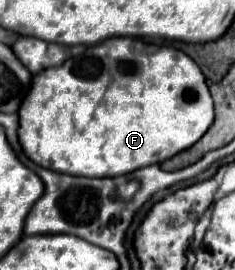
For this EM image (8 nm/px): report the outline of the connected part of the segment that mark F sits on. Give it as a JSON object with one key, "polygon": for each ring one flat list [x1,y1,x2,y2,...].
{"polygon":[[109,38,105,42,99,42,97,46,87,48,83,56,69,58,61,66,53,66,49,70,41,70,39,74,33,74,33,82,31,82,31,88,25,96,25,102,21,102,21,106,19,106,17,136,19,136,19,144,21,144,23,152,27,154,27,158,39,166,45,166,49,170,57,170,61,174,87,176,87,178,107,178,107,176,129,174,133,170,139,170,139,168,151,166,151,164,161,164,163,160,173,158,175,154,193,146,201,138,201,134,205,134,209,124,213,124,213,98,209,94,203,72,185,52,181,52,173,46,145,42,141,38]]}

